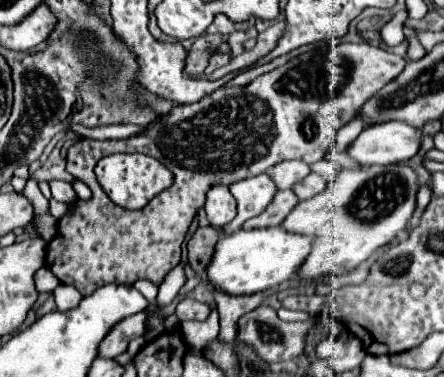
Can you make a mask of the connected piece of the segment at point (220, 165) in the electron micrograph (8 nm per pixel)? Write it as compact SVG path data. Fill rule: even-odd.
M329 44L319 50L311 50L307 54L291 58L287 64L255 78L251 84L243 88L227 86L217 90L217 96L209 94L199 102L181 104L173 108L169 114L157 118L153 126L149 126L143 134L135 138L103 140L103 142L81 138L67 152L67 172L79 176L91 188L93 196L89 200L80 198L75 200L68 208L68 212L59 220L59 232L47 244L45 264L61 280L61 284L77 288L81 296L89 296L91 292L95 292L95 288L101 288L103 284L109 282L135 284L139 278L151 280L155 286L159 286L165 280L165 276L179 264L185 232L197 210L205 204L207 190L211 186L215 184L231 186L233 182L263 174L267 168L283 160L303 160L307 164L323 160L325 154L335 144L337 130L347 122L351 122L359 114L359 108L367 102L367 98L371 98L387 82L399 76L403 68L405 58L393 52L383 52L381 48L373 48L369 44ZM335 64L337 66L343 64L343 72L347 70L347 80L339 86L337 92L335 92ZM147 150L153 158L157 158L163 166L167 166L173 172L175 176L173 186L163 190L141 210L127 210L113 204L97 184L97 178L93 174L95 164L99 162L99 158L115 152L147 154Z

